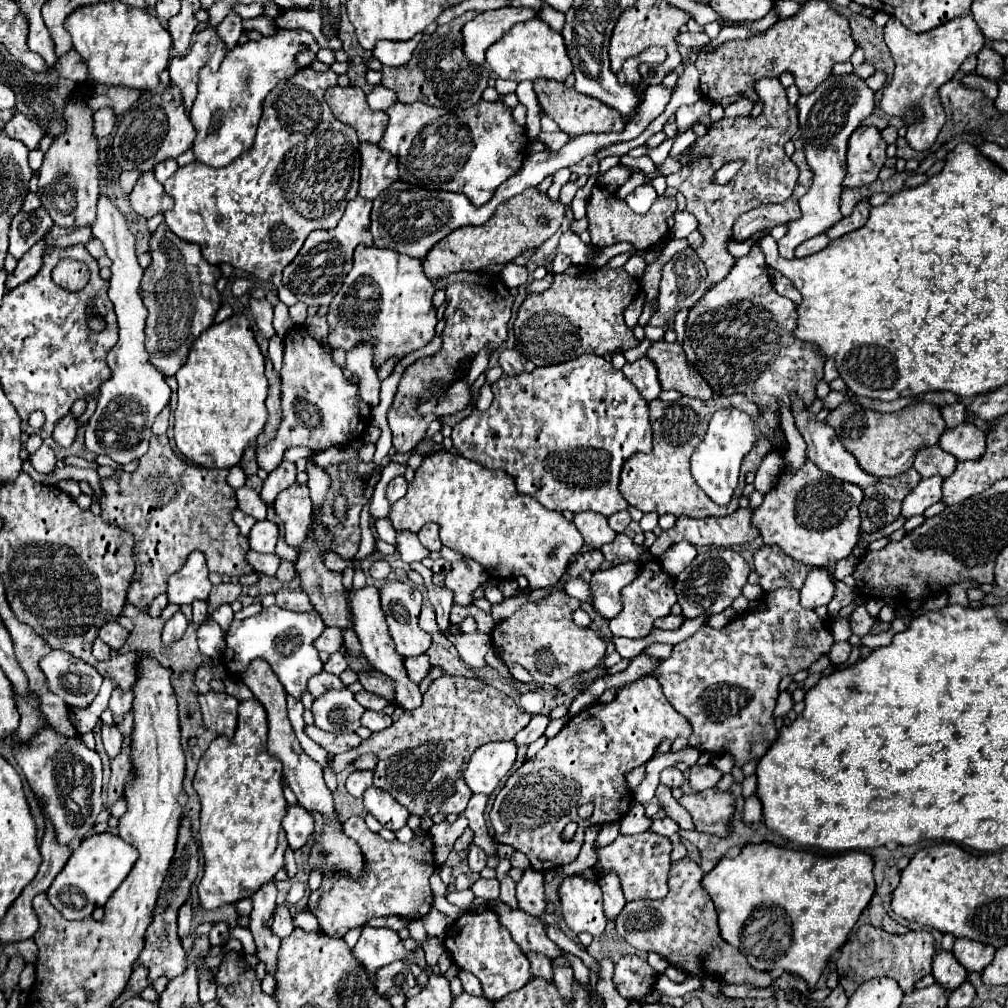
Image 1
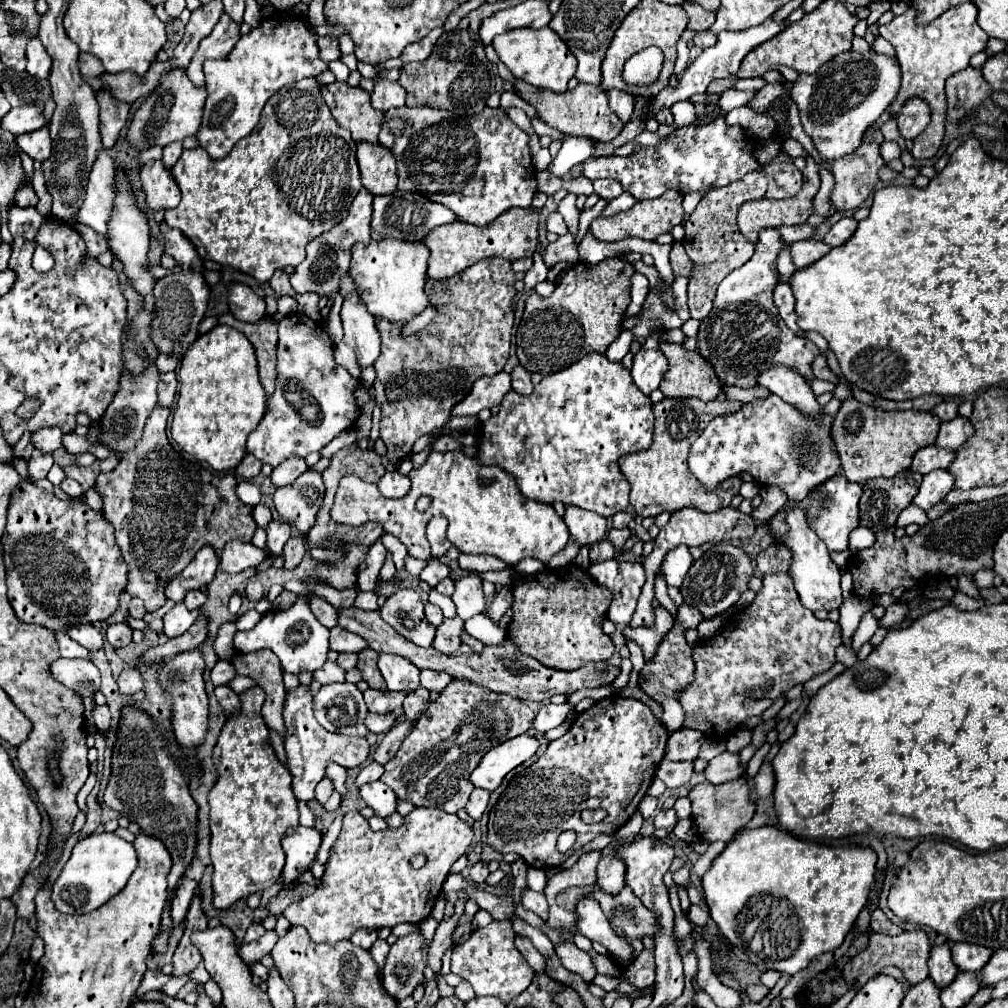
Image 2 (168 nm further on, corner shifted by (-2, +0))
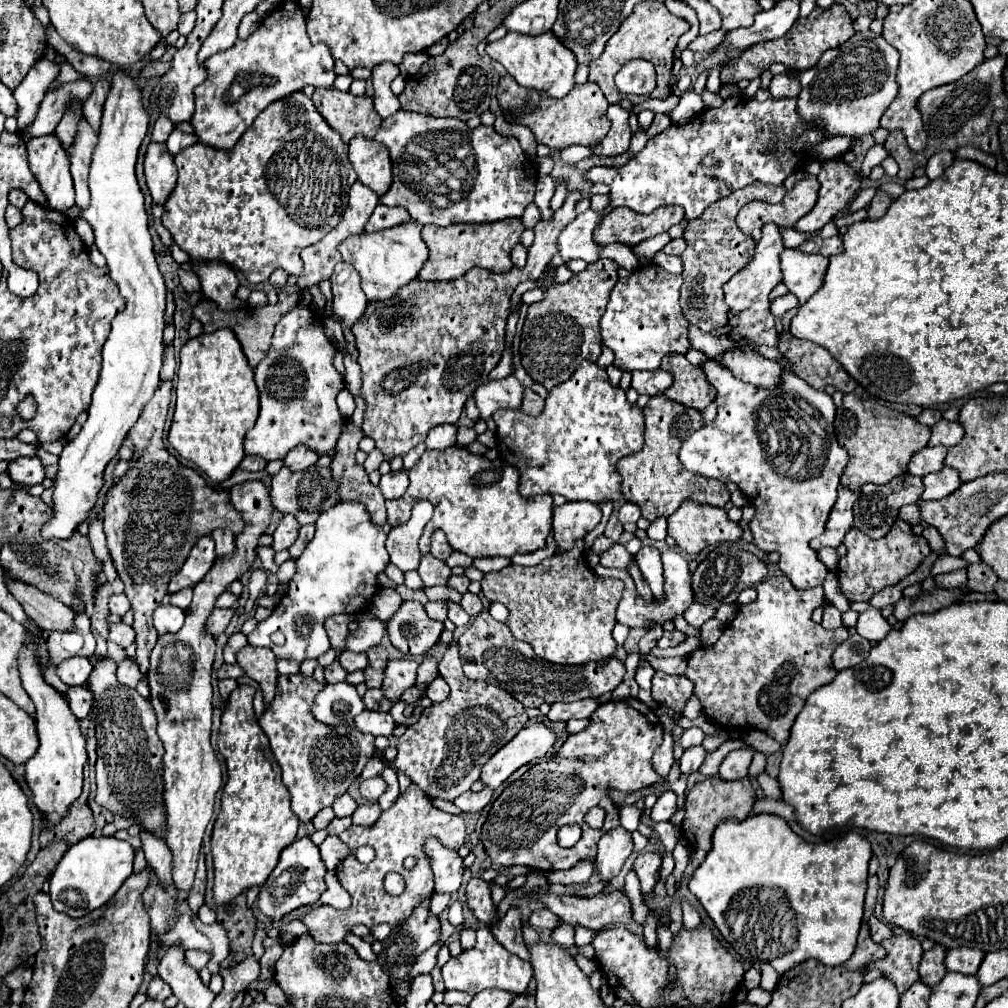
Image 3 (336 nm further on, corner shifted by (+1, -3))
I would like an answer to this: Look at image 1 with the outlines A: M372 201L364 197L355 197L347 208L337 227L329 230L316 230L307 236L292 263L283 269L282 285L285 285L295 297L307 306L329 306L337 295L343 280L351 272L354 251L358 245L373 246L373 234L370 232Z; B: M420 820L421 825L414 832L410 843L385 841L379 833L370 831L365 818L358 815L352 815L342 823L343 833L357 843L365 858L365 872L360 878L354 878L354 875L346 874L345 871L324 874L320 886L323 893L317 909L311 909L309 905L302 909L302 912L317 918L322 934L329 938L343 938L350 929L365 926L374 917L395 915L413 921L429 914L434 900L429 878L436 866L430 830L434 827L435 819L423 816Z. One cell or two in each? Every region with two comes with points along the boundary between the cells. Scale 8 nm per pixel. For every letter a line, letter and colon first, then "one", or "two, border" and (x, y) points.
A: one
B: one

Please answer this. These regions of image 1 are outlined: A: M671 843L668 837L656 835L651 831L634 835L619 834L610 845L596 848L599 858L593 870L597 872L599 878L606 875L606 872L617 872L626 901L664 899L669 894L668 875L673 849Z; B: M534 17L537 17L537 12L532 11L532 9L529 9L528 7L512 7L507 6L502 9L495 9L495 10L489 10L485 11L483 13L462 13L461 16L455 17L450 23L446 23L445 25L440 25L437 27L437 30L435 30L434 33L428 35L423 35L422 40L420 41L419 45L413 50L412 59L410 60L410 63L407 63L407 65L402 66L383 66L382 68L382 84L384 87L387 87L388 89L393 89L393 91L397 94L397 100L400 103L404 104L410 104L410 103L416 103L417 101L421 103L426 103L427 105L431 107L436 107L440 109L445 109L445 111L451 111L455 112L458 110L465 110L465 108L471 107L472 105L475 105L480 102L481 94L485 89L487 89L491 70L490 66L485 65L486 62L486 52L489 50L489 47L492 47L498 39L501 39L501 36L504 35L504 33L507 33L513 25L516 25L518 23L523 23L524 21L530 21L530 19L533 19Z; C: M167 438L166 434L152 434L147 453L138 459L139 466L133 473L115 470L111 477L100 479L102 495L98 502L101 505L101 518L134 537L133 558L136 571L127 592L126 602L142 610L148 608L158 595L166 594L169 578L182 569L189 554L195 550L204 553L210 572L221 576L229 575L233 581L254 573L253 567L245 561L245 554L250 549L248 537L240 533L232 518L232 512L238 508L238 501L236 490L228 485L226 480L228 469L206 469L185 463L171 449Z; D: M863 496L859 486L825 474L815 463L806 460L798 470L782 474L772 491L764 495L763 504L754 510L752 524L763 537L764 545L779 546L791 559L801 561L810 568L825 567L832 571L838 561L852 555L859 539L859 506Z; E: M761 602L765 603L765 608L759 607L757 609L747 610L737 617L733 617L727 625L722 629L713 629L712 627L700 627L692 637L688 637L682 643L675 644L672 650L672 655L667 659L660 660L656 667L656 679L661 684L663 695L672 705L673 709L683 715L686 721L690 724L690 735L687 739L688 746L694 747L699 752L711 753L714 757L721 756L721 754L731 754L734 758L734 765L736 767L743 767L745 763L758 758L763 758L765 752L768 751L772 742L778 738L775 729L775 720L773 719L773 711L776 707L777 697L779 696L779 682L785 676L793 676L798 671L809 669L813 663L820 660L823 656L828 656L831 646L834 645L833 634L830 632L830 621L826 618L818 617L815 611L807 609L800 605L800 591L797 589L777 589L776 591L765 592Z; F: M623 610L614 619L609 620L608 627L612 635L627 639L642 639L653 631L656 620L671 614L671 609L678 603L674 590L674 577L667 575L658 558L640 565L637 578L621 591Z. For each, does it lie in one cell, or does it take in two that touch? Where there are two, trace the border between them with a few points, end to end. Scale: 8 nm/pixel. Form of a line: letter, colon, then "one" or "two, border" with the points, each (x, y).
A: one
B: two, border (475, 15), (461, 30), (463, 52), (472, 63), (484, 65)
C: one
D: one
E: one
F: one

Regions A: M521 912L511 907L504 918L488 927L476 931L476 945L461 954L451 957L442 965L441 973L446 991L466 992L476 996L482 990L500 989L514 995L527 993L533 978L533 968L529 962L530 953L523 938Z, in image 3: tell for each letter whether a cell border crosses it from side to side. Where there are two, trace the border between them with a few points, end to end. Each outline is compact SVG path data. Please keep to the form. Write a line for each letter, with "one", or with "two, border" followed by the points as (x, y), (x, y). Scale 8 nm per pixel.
A: two, border (488, 926), (493, 937), (504, 948), (521, 959), (528, 961)

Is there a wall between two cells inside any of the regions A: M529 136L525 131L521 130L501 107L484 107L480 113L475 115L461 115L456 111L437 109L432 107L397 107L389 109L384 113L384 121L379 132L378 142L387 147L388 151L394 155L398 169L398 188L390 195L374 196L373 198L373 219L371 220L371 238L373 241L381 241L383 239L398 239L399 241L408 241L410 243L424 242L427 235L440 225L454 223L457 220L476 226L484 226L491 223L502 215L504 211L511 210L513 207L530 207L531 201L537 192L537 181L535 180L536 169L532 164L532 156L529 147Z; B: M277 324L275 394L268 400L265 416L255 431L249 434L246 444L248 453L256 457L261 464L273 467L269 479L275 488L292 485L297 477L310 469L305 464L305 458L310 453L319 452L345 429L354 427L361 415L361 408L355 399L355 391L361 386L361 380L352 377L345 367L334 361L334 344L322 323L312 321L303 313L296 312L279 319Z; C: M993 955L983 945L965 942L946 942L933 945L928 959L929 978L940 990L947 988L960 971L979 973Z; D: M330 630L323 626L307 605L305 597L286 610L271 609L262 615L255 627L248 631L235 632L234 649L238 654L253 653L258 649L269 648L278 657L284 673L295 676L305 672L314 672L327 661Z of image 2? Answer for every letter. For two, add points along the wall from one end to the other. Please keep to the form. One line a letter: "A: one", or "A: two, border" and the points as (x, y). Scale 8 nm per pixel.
A: two, border (398, 189), (424, 194), (431, 201), (446, 205), (457, 218)
B: two, border (304, 458), (291, 455), (273, 468)
C: two, border (950, 943), (949, 949), (952, 960), (960, 970)
D: one

